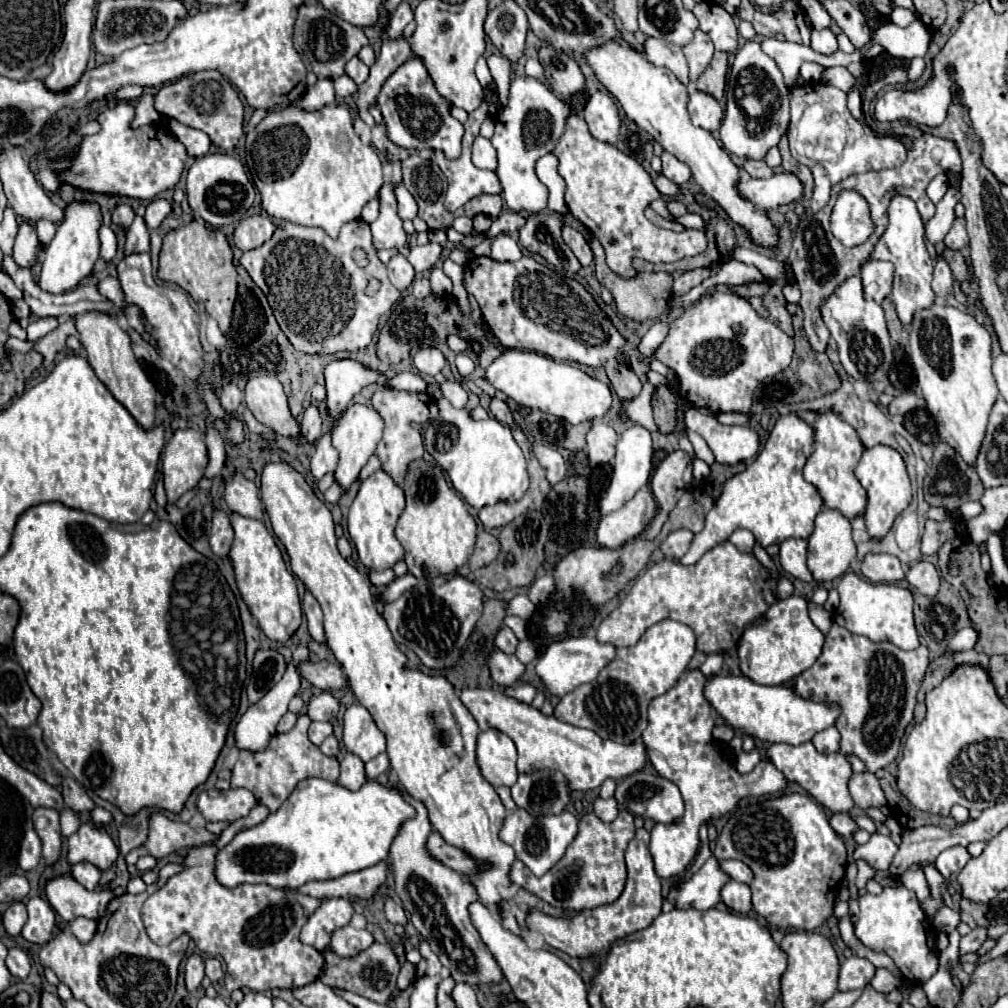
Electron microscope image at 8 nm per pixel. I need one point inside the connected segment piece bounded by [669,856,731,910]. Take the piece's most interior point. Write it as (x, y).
(703, 891)

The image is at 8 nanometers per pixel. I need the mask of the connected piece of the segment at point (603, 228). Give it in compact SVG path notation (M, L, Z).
M569 114L565 132L553 148L559 160L559 176L565 180L565 202L569 212L601 242L607 266L621 278L635 278L635 256L647 262L677 262L697 256L707 248L707 236L701 230L665 230L647 220L645 210L653 200L659 200L649 172L631 156L617 150L613 144L595 140L583 118Z

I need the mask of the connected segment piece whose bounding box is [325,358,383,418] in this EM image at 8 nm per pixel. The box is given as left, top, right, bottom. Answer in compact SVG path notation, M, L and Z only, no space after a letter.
M355 358L333 360L325 368L327 382L327 406L333 418L337 418L365 386L379 382L383 386L383 372L365 366Z

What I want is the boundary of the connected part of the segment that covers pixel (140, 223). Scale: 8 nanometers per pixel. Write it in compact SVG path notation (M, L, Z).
M135 216L125 238L125 254L129 252L149 252L149 228L141 216Z

